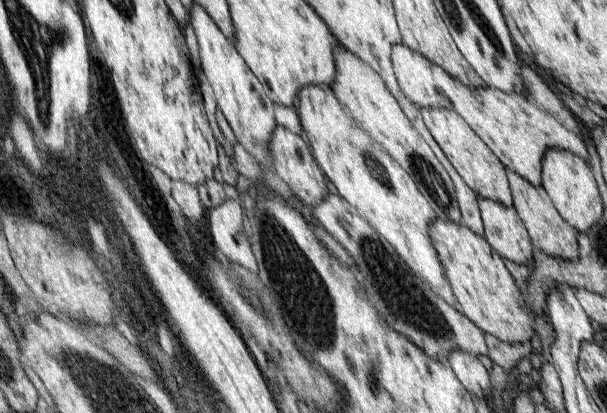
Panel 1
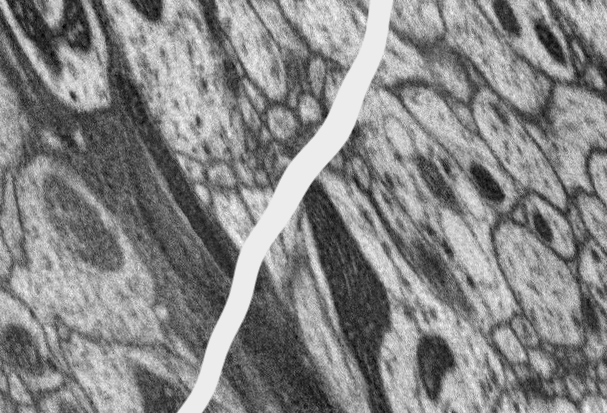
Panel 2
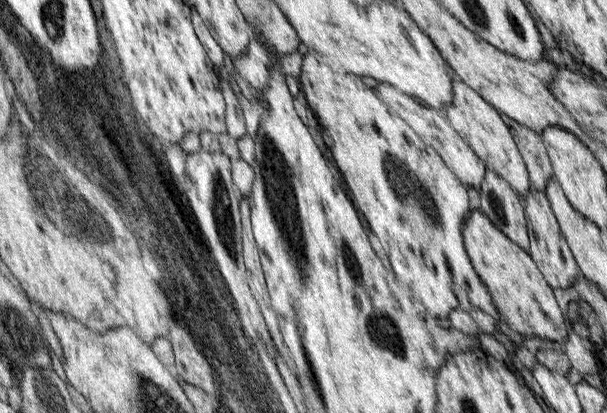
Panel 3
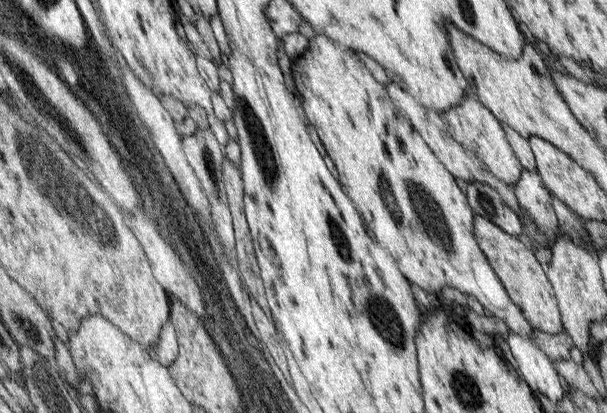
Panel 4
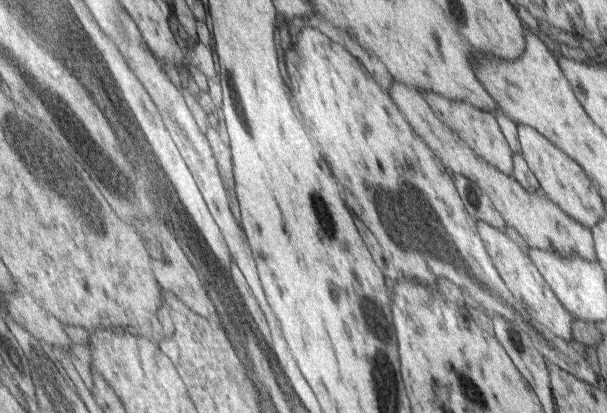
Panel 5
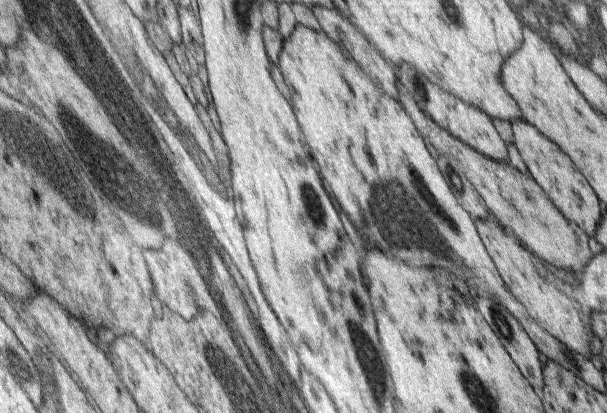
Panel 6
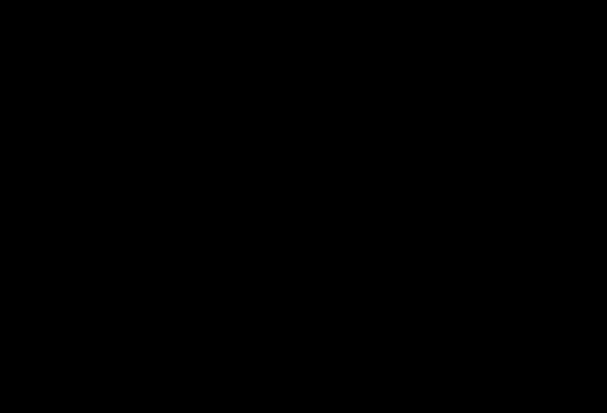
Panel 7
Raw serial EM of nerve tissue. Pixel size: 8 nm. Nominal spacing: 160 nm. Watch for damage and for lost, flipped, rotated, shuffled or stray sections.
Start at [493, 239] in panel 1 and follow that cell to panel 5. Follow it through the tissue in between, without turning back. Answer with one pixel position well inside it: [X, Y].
[477, 205]

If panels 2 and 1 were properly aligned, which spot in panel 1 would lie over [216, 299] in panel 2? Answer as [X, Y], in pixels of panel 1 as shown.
[175, 301]

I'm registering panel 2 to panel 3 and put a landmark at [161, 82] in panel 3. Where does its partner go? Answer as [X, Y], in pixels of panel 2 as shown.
[172, 90]

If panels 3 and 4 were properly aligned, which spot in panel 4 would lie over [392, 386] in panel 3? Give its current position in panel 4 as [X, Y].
[399, 377]

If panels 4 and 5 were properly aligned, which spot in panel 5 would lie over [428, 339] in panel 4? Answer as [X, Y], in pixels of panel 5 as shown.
[428, 343]

